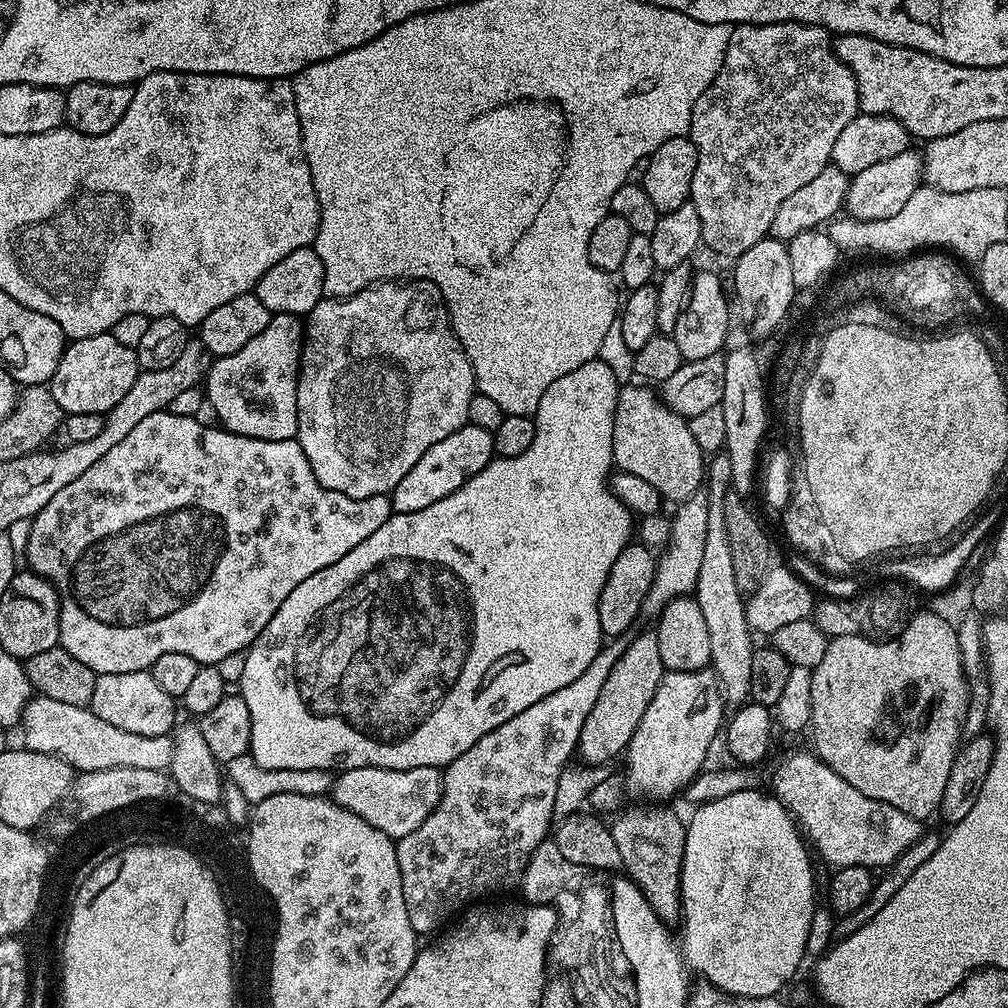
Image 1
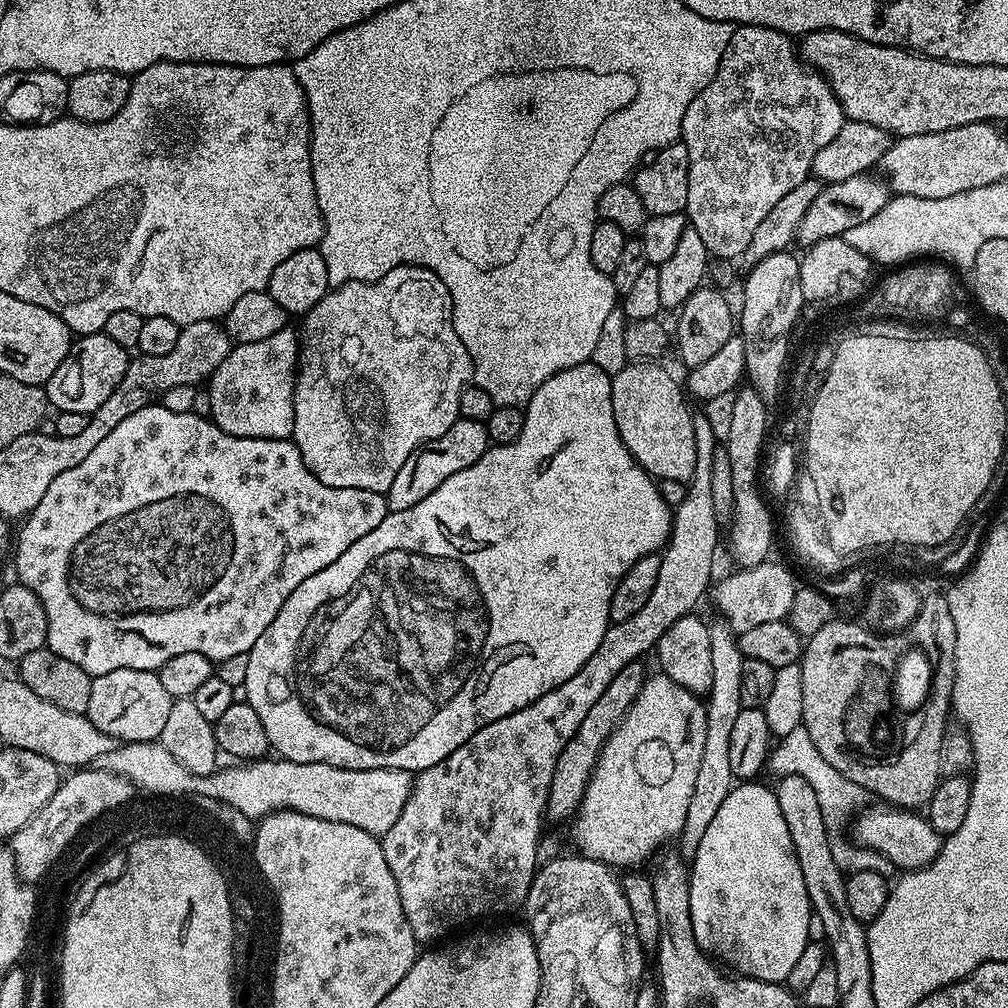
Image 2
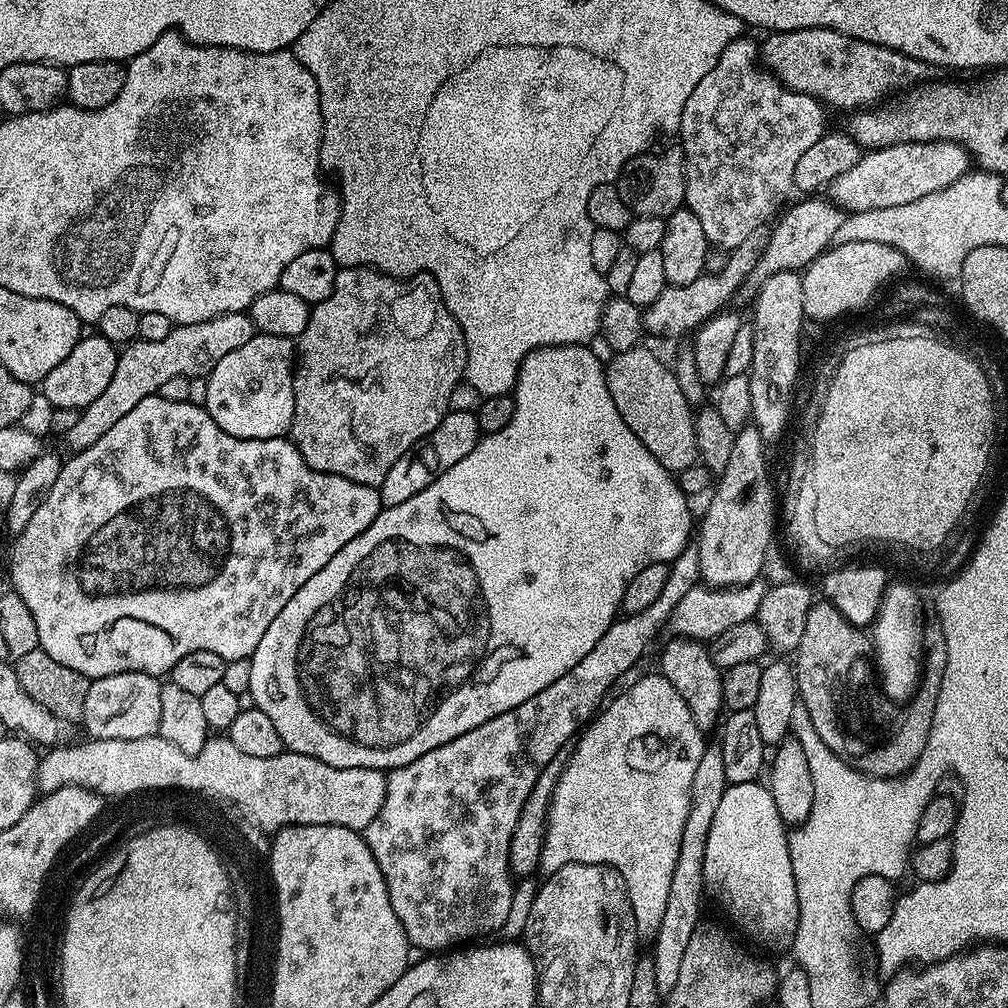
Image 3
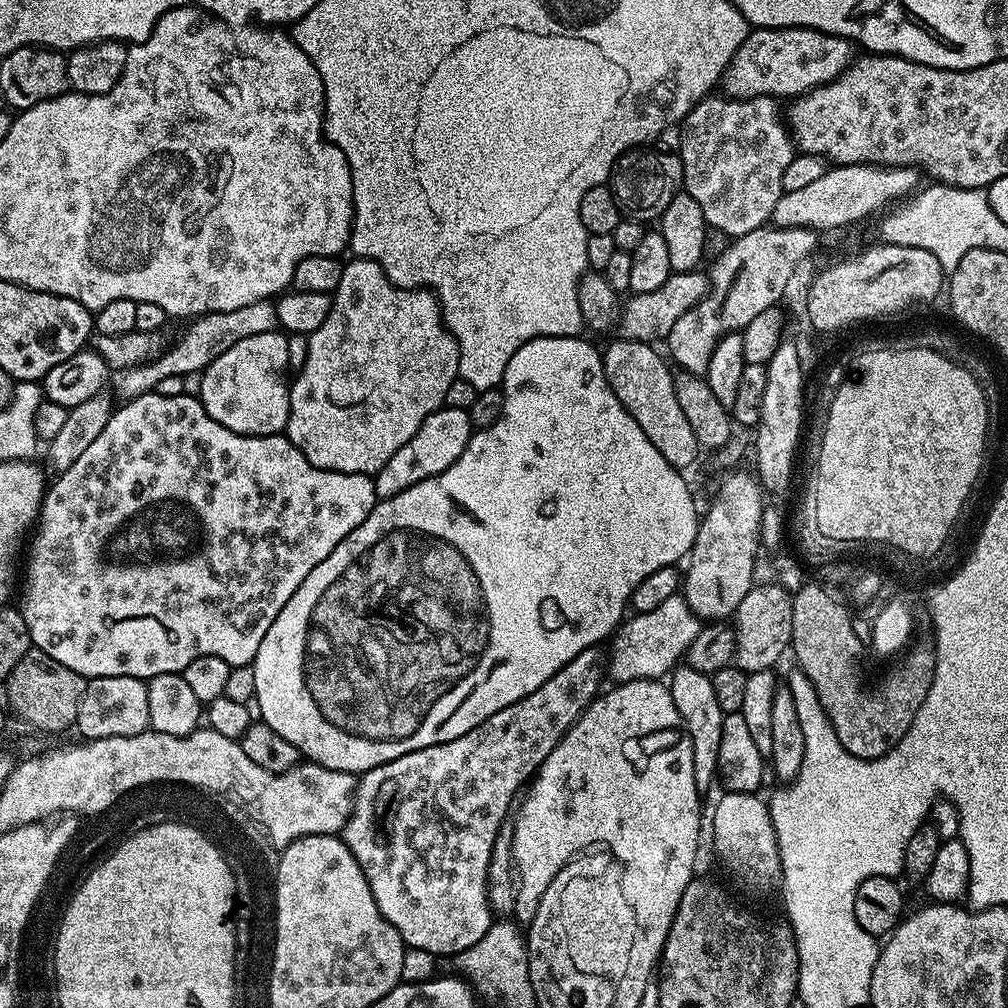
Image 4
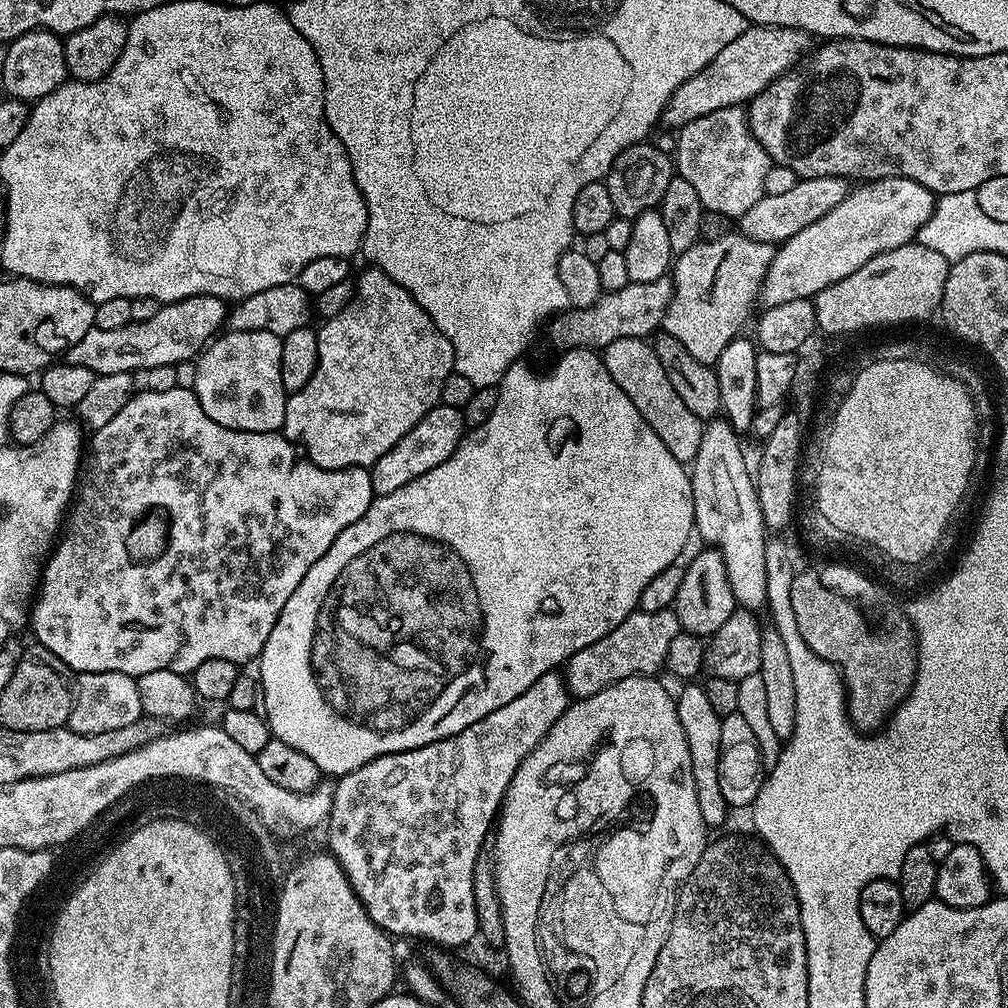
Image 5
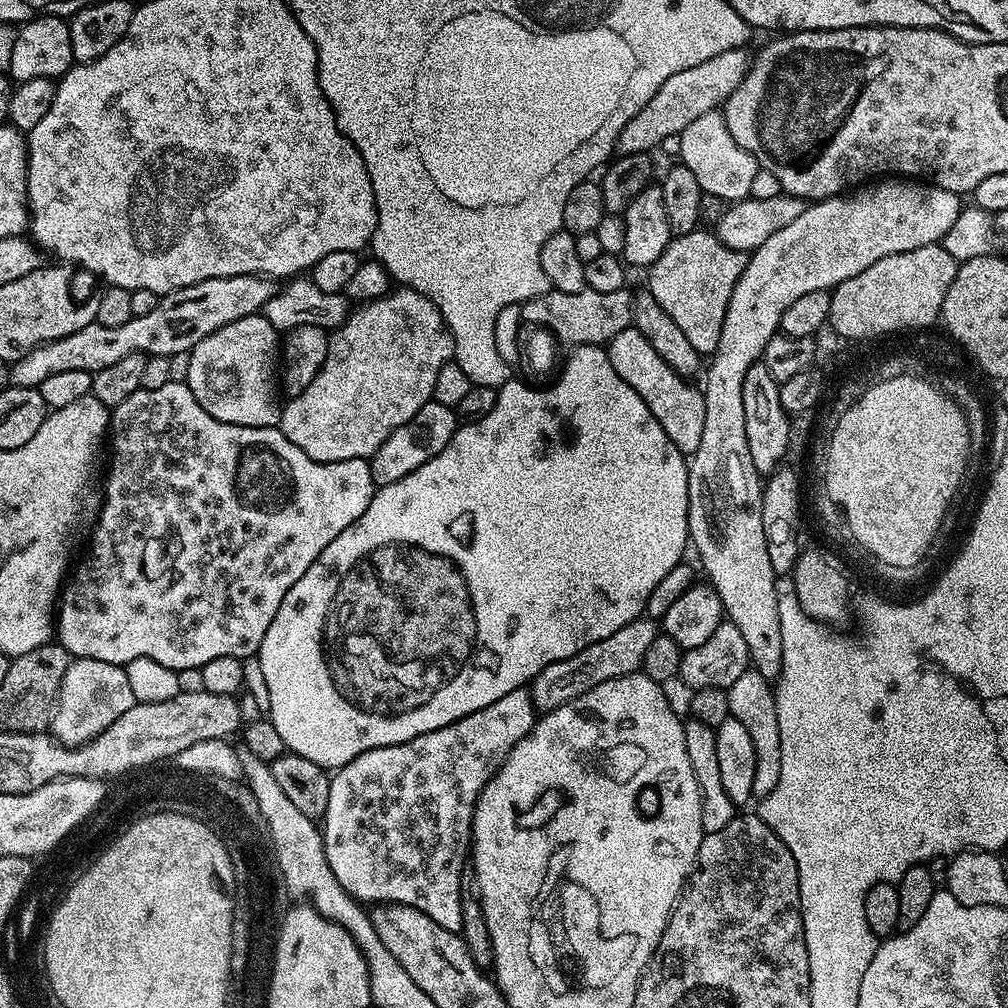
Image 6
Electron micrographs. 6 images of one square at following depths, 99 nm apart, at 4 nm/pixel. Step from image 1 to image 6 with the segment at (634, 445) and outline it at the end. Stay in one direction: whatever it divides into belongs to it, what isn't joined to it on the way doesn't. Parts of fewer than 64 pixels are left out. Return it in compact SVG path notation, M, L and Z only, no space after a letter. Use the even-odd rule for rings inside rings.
M634 326L622 330L622 334L614 334L614 338L606 345L606 351L610 366L618 370L618 378L642 394L642 402L646 402L646 406L650 406L650 414L662 422L662 430L666 430L670 442L674 442L674 446L678 446L678 450L685 454L696 452L702 443L702 430L706 426L703 391L697 385L696 388L692 385L695 383L679 376Z

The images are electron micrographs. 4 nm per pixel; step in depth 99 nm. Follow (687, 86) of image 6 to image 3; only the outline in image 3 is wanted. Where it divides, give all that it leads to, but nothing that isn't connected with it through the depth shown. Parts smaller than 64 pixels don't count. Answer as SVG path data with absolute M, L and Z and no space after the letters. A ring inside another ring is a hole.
M829 28L772 32L769 37L762 44L763 67L791 92L812 96L829 109L868 110L887 101L891 92L899 93L929 79L929 65L920 60Z

